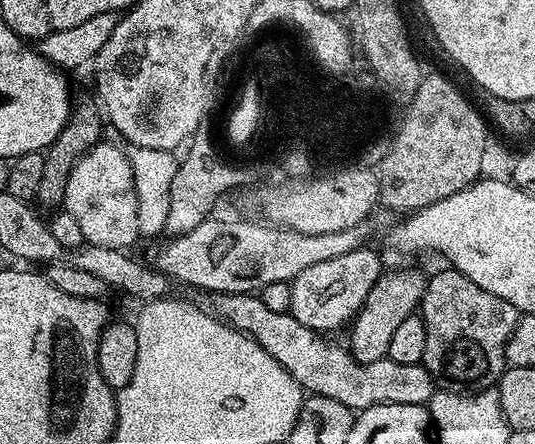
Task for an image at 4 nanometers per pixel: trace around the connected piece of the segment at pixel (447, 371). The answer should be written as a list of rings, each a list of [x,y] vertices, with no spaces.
[[[452,266],[442,267],[442,272],[430,275],[425,282],[425,293],[419,305],[419,315],[427,326],[427,347],[423,349],[425,369],[433,376],[434,381],[443,383],[453,390],[468,390],[470,393],[482,392],[485,388],[494,387],[505,373],[505,347],[515,330],[519,313],[511,302],[475,286],[471,278]]]

